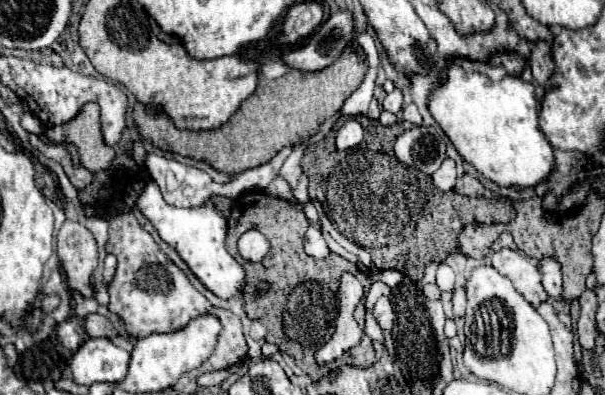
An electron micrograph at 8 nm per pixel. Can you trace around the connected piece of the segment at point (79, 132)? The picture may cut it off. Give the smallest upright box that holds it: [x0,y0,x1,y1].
[45,102,115,174]

